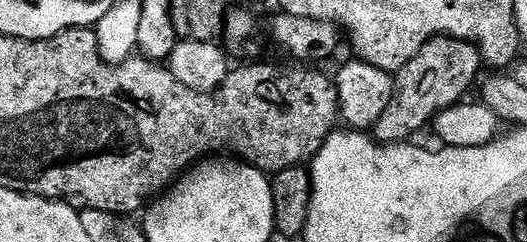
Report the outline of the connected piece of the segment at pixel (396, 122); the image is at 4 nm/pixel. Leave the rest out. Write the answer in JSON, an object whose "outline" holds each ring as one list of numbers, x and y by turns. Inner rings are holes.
{"outline":[[436,36,428,40,422,50,418,50,418,54,395,73,390,106,382,110,382,116,376,122,375,139,382,144,411,141,412,135,422,131,427,124,429,127,439,112,454,107,467,97,464,95,471,90,472,83,474,88,481,75,480,68,482,61,477,45,455,40,453,36]]}

